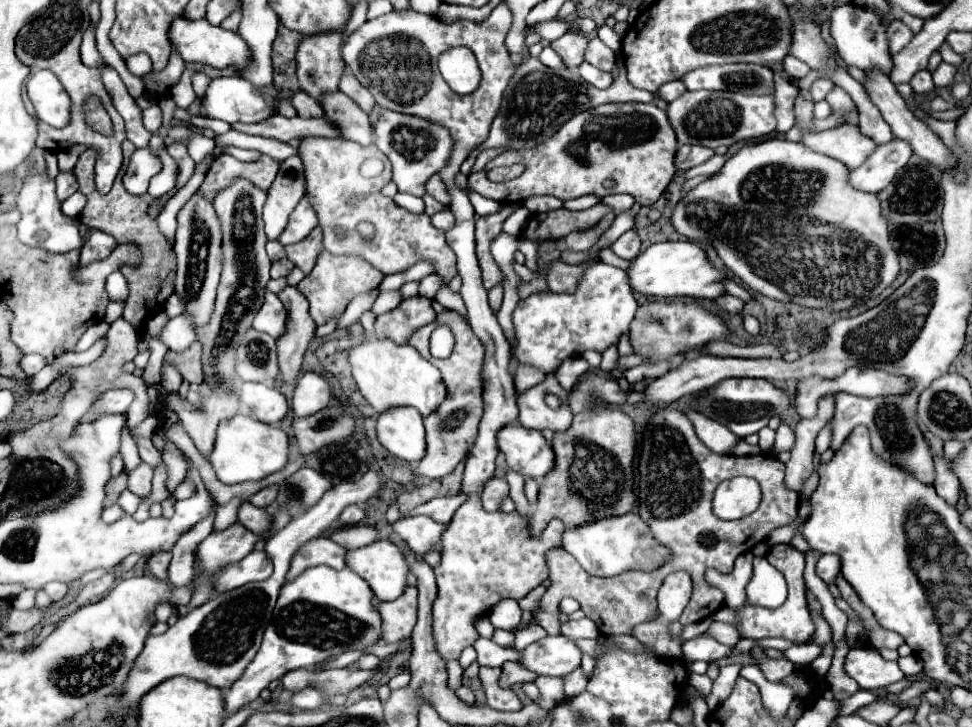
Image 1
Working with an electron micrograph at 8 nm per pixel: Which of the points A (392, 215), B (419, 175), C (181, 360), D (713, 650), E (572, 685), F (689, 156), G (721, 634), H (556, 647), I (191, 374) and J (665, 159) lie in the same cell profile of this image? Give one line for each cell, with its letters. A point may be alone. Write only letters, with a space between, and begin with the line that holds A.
A
B
C I
D
E
F
G
H
J

